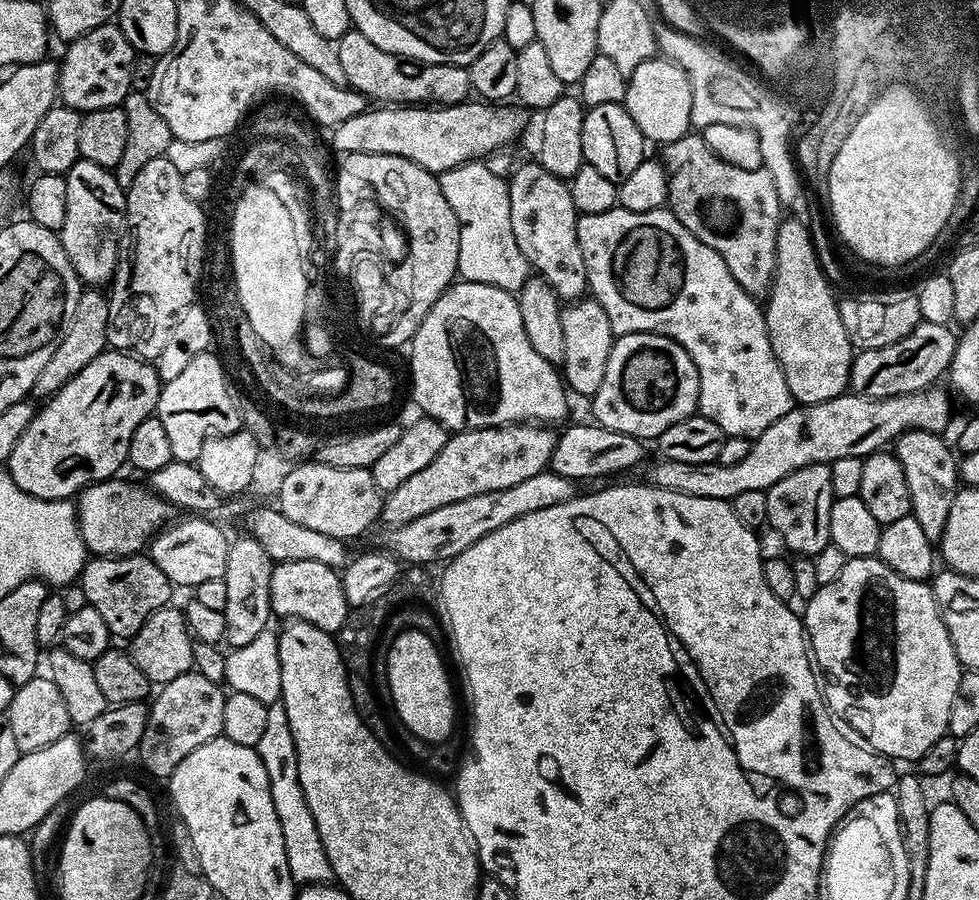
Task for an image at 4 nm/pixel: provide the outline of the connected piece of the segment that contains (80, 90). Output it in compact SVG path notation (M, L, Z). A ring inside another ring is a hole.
M109 22L71 41L60 65L59 103L75 108L81 114L103 108L119 108L132 91L132 67L138 52L122 34L119 23Z

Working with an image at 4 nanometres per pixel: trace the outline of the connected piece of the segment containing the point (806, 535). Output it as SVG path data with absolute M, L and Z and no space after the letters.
M811 464L794 474L786 474L782 482L768 489L766 498L767 527L780 535L780 540L796 556L819 557L830 544L830 510L832 487L830 467L826 464Z

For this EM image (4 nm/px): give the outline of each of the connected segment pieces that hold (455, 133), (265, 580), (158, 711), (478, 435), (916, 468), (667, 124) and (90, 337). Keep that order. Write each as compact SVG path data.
M465 102L443 106L372 106L354 118L346 118L337 128L331 129L330 144L340 154L357 152L358 154L398 154L398 158L410 158L427 172L437 174L454 170L463 164L483 161L491 152L499 148L515 145L515 140L524 132L528 116L523 107L508 108L504 102Z
M251 534L233 539L228 546L226 570L226 634L224 635L229 649L246 646L246 642L258 638L269 627L268 619L273 619L272 603L270 602L270 578L274 561L270 554L261 546L260 541Z
M195 670L174 678L173 682L163 685L157 692L159 692L158 696L156 698L154 696L149 705L146 728L143 730L136 754L137 757L140 756L143 766L152 775L164 780L171 776L178 763L182 758L186 758L191 750L197 749L204 742L223 733L222 721L226 694L221 685L210 681L201 672Z
M513 424L506 428L469 428L466 432L453 432L442 447L441 453L429 465L402 482L393 492L383 497L380 520L388 526L405 524L430 510L439 510L441 506L450 506L450 502L462 502L462 498L474 498L474 494L486 494L494 490L506 490L534 478L534 474L545 471L554 460L558 448L558 436L551 427L531 424Z
M915 428L913 432L903 432L894 441L894 454L906 474L906 486L910 486L911 516L918 526L922 526L933 546L939 545L946 530L946 518L950 518L950 506L954 506L956 493L962 487L957 453L954 448L952 453L951 446L944 438L941 433Z
M653 58L642 62L642 66L638 66L638 70L632 72L628 77L623 106L630 118L634 118L645 141L652 143L653 140L657 146L689 135L693 127L691 83L683 69L675 61L667 58Z
M96 288L85 289L81 291L79 300L73 303L71 326L66 336L59 340L49 353L46 365L35 379L34 386L31 387L29 397L33 401L42 402L53 396L77 372L107 349L106 326L109 325L109 304L108 298L99 292L101 291Z

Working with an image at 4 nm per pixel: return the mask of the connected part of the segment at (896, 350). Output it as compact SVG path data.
M922 322L906 338L881 348L867 347L857 351L852 357L852 369L849 370L851 391L863 394L869 400L881 400L887 396L901 396L911 392L920 392L931 388L936 380L945 375L952 367L956 353L957 333L951 332L948 324L930 324Z

